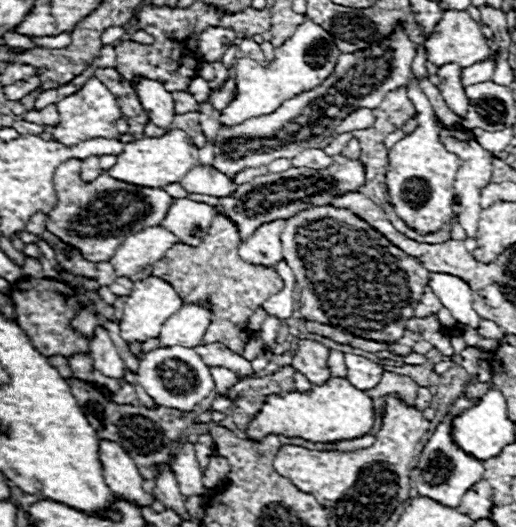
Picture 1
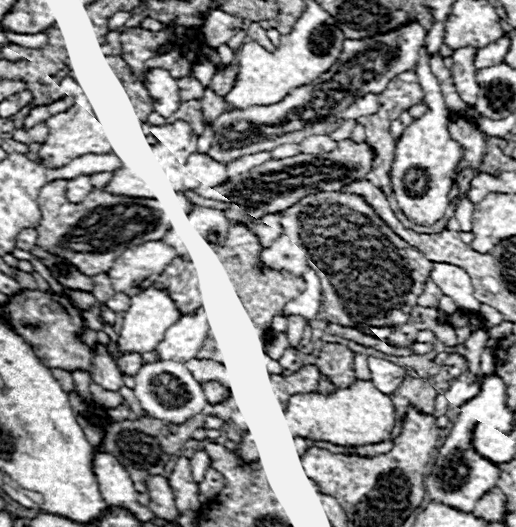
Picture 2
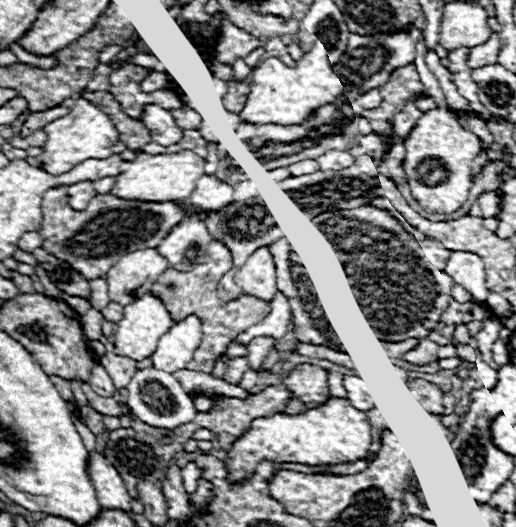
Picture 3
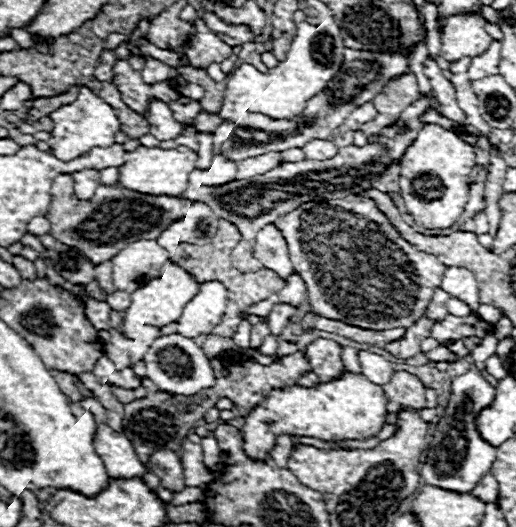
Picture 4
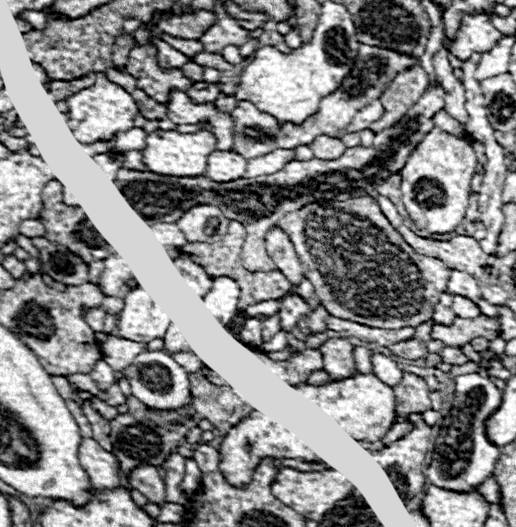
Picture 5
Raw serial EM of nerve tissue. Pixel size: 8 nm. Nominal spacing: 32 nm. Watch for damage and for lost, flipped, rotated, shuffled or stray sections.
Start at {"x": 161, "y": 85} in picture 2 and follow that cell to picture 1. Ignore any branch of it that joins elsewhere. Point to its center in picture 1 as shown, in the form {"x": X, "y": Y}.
{"x": 154, "y": 98}

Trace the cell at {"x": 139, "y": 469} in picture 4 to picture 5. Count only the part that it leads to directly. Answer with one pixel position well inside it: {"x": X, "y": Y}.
{"x": 102, "y": 467}

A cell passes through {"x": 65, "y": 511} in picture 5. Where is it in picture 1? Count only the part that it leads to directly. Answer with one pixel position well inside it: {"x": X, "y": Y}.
{"x": 60, "y": 523}

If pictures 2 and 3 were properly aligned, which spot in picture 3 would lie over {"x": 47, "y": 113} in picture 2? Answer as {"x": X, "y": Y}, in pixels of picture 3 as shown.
{"x": 45, "y": 119}

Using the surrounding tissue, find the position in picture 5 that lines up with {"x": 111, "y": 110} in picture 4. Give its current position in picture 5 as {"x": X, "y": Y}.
{"x": 127, "y": 94}

